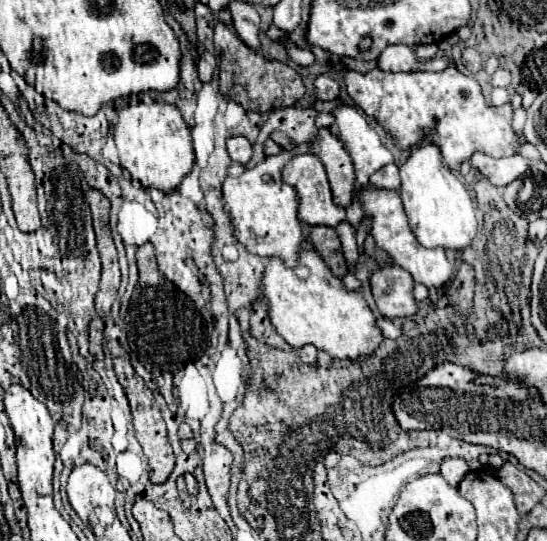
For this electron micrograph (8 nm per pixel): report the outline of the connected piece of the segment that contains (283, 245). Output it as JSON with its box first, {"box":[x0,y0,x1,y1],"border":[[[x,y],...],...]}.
{"box":[223,151,303,267],"border":[[[291,151],[267,157],[253,169],[245,169],[237,179],[227,177],[223,181],[223,207],[229,215],[235,239],[253,255],[279,257],[285,267],[297,267],[297,253],[303,241],[301,223],[297,219],[297,195],[295,189],[281,181],[283,165],[293,157]]]}

